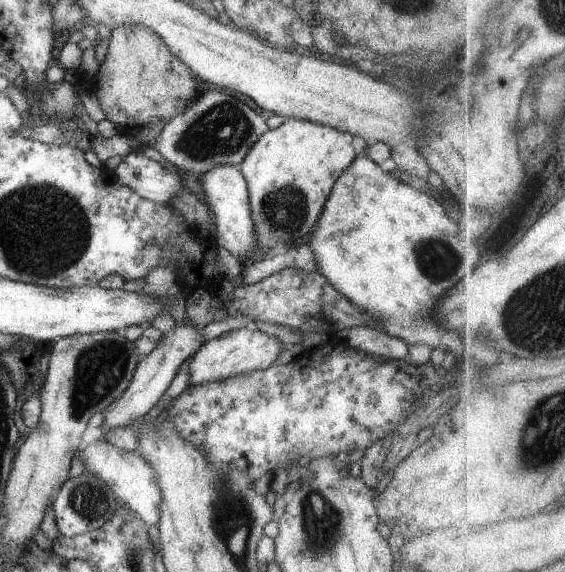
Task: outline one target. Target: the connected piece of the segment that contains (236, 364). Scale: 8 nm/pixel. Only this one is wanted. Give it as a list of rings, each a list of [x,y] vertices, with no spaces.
[[[252,326],[223,333],[207,341],[189,361],[189,387],[221,382],[237,375],[247,375],[271,367],[283,351],[281,340]]]

